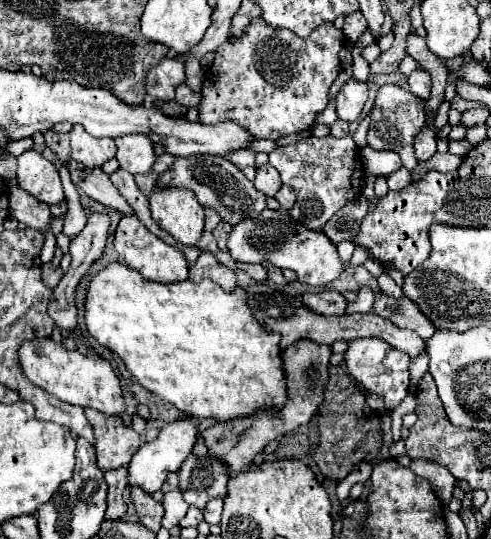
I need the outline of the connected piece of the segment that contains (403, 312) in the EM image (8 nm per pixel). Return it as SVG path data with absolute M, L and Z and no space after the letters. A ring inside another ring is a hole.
M380 293L374 299L372 311L384 319L390 319L400 329L416 331L424 341L430 339L430 335L434 335L434 331L436 331L434 323L430 323L430 319L426 319L422 315L422 311L418 307L414 307L414 303L406 295L402 295L400 299L394 299L392 295Z

